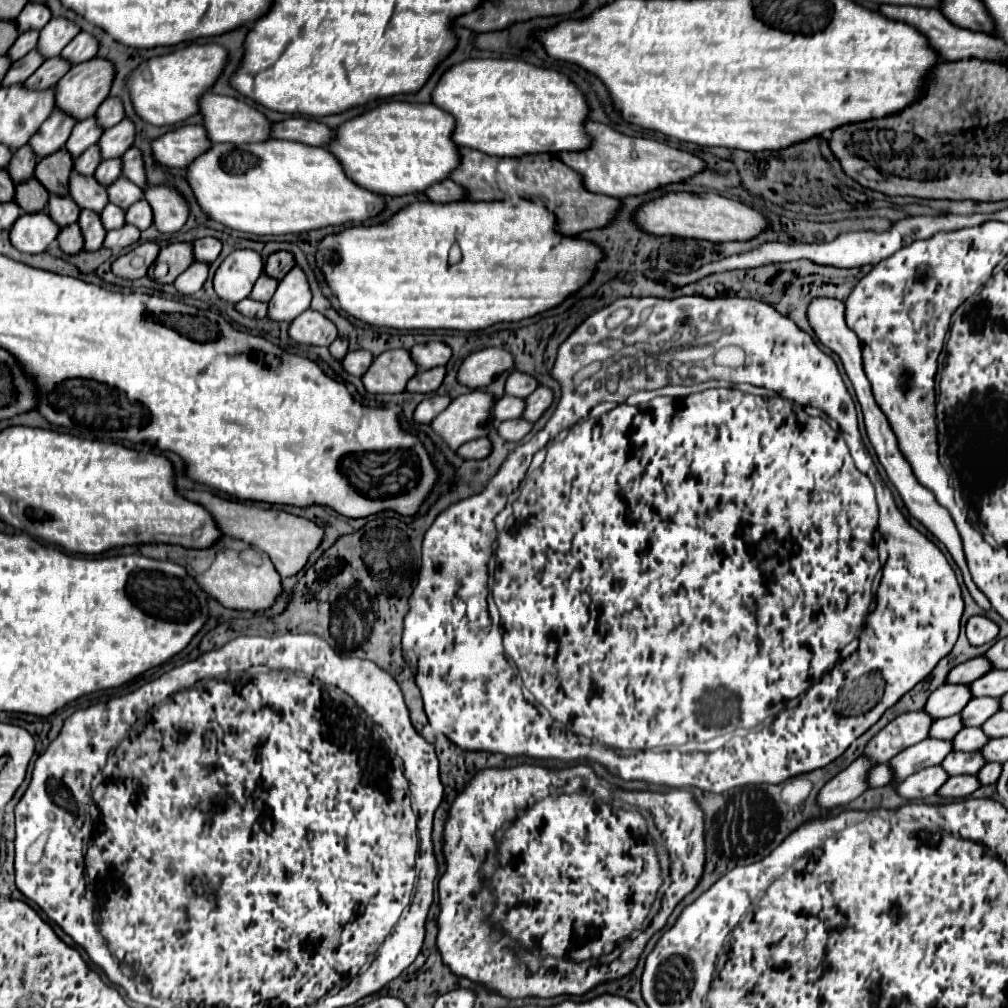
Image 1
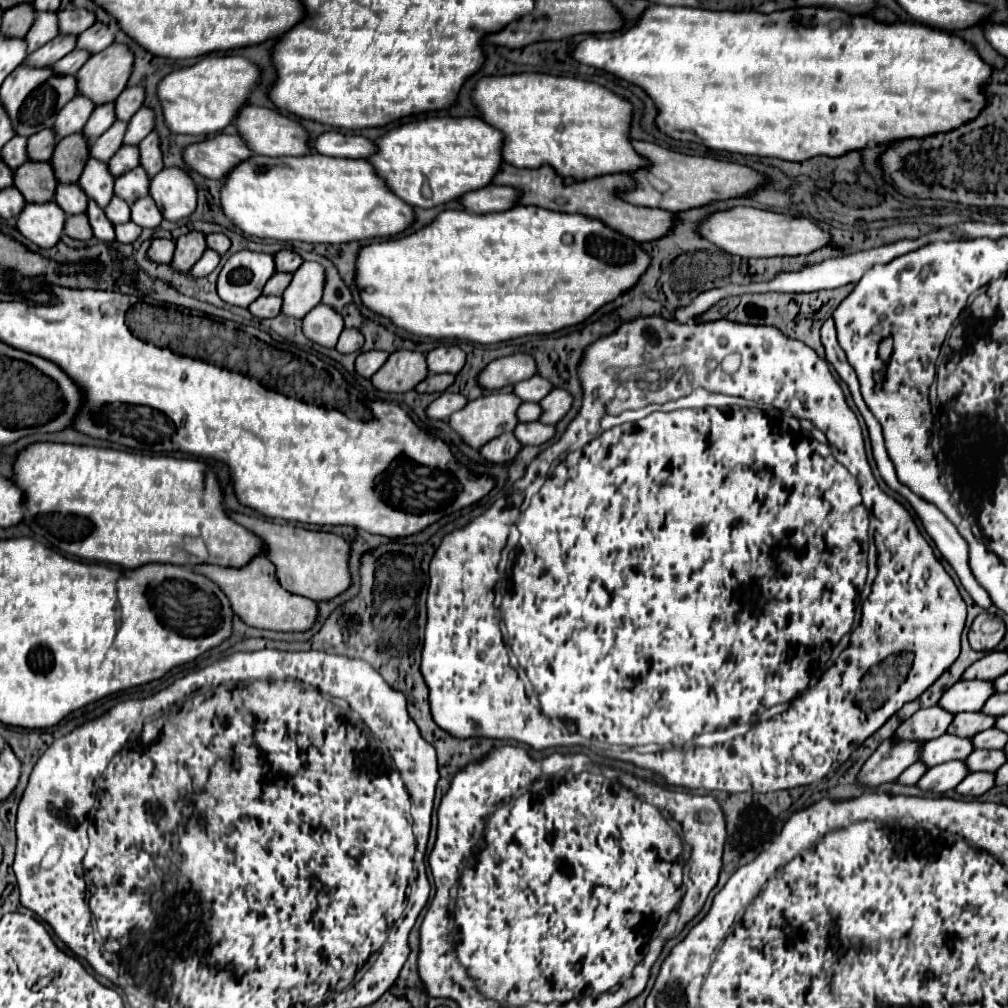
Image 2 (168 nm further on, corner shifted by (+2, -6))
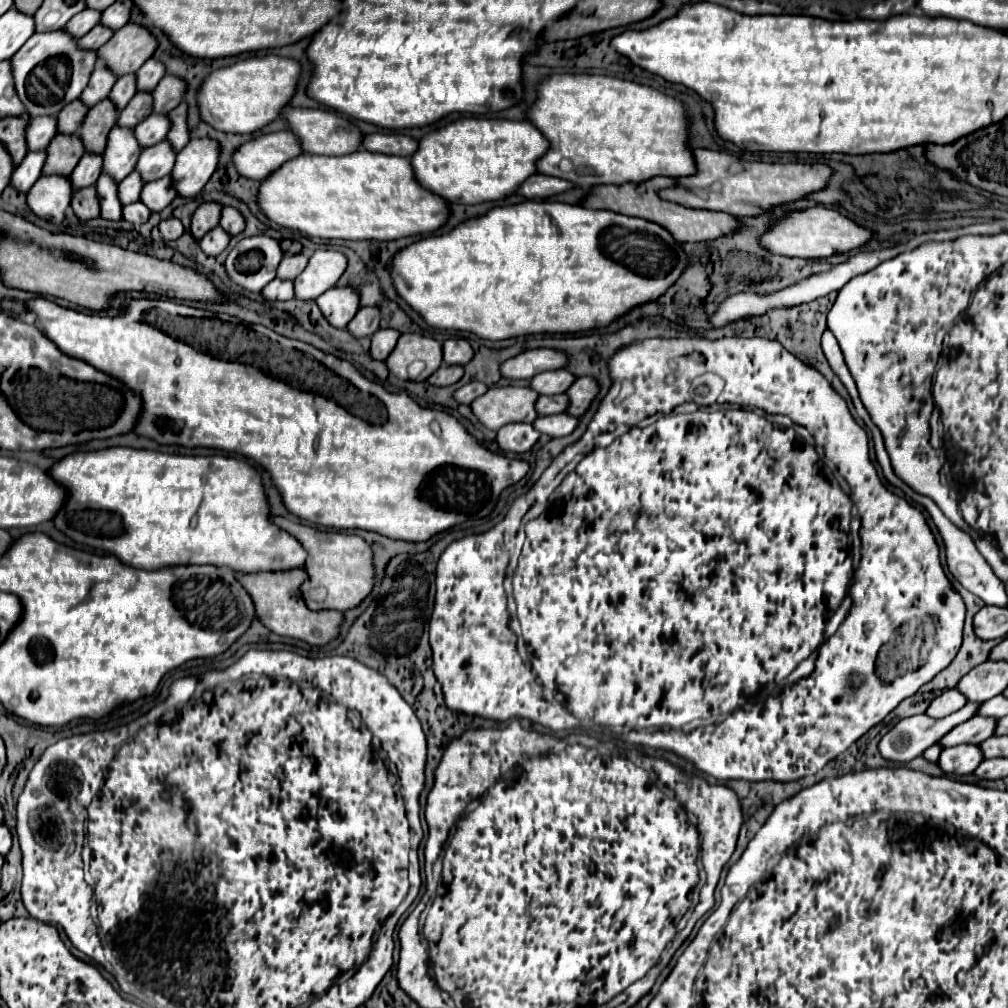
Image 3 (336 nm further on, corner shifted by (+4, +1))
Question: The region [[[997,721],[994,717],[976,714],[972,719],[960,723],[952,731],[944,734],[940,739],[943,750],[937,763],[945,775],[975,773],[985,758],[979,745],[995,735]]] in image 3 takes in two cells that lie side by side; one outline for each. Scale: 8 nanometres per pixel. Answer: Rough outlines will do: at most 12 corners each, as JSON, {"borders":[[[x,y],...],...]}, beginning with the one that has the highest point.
{"borders":[[[976,716],[940,739],[943,748],[981,745],[995,735],[998,719]],[[979,745],[943,748],[945,775],[975,773],[984,758]]]}

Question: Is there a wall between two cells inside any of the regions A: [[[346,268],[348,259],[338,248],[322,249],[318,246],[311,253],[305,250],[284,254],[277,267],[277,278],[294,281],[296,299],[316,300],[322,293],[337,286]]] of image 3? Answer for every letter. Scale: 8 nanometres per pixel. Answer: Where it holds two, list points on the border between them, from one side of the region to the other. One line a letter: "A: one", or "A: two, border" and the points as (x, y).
A: two, border (310, 253), (306, 266), (292, 279)

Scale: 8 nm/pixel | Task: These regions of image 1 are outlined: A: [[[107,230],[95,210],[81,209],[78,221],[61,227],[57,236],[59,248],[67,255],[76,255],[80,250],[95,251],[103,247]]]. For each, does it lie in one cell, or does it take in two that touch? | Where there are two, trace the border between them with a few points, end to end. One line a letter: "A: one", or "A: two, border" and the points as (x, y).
A: two, border (78, 221), (78, 225), (82, 230), (84, 248)

